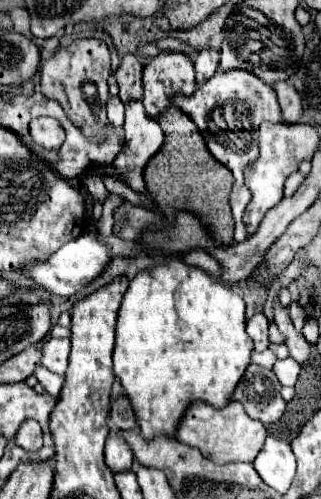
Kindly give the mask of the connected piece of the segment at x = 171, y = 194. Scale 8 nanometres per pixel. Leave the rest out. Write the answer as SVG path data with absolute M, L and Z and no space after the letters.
M170 104L170 108L160 114L158 122L164 130L164 146L146 166L144 180L148 194L152 196L160 212L168 218L168 222L174 222L178 212L192 212L208 228L210 238L218 246L232 244L234 218L230 208L230 192L234 186L234 176L226 166L212 158L198 134L198 128L176 106Z

